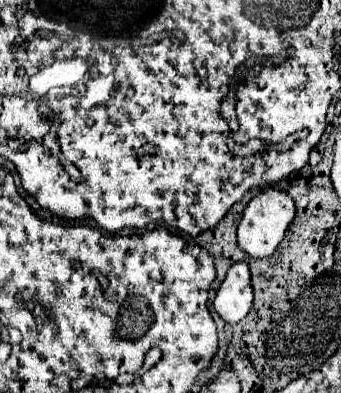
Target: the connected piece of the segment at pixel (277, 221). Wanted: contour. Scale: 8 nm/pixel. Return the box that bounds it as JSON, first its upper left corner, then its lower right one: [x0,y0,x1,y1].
[237,189,295,257]

